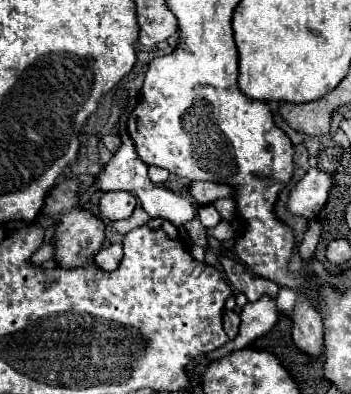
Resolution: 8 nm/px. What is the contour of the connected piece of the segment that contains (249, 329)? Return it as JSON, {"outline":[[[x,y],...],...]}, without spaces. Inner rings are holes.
{"outline":[[[259,298],[259,302],[247,302],[241,312],[241,328],[239,334],[227,342],[225,346],[205,354],[205,359],[218,359],[227,352],[241,350],[243,346],[251,344],[255,338],[267,334],[277,322],[277,306],[275,298]]]}

